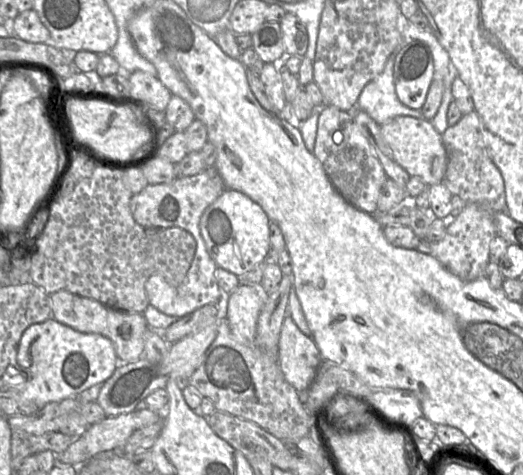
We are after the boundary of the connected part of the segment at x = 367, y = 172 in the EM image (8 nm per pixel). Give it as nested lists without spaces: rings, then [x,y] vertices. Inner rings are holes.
[[[325,106],[322,109],[313,154],[321,162],[335,189],[346,201],[368,214],[374,214],[378,210],[380,190],[388,177],[355,122],[353,112],[343,111],[335,106]]]

